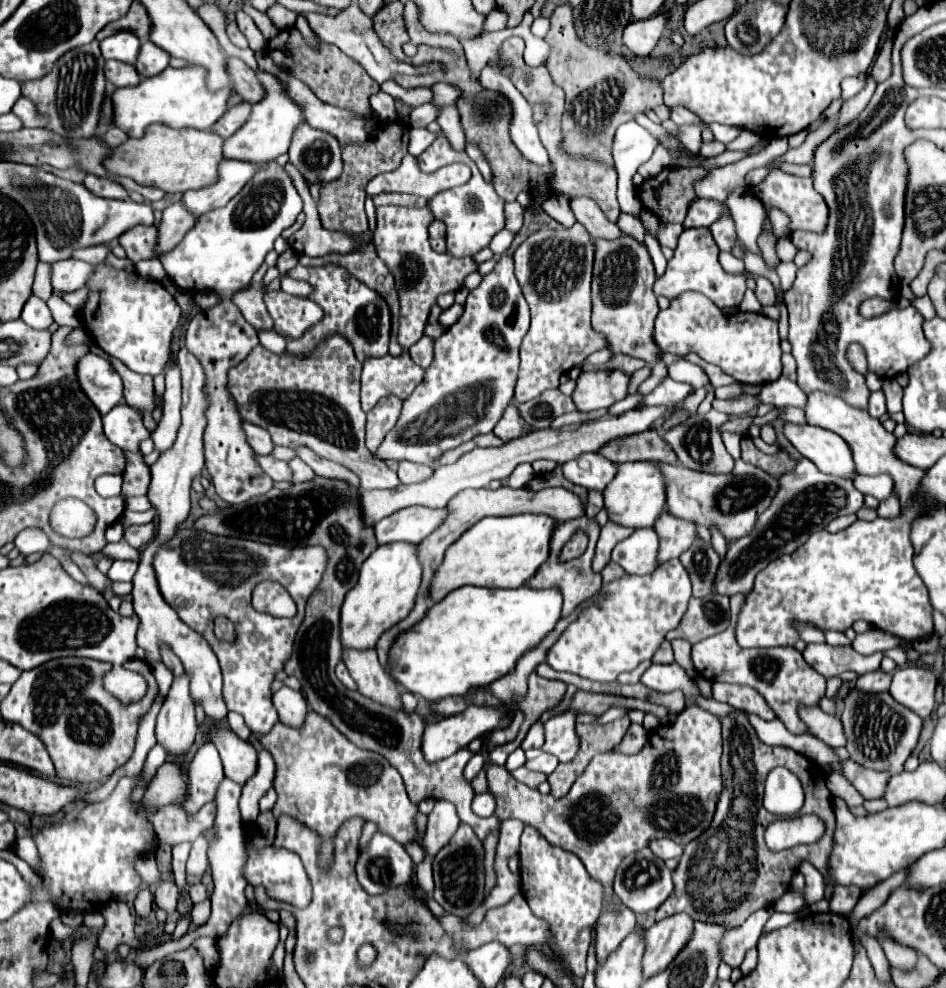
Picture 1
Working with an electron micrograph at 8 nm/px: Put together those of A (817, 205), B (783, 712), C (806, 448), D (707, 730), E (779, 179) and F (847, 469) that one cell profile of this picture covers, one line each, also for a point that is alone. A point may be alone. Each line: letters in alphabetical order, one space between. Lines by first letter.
A E
B
C F
D

